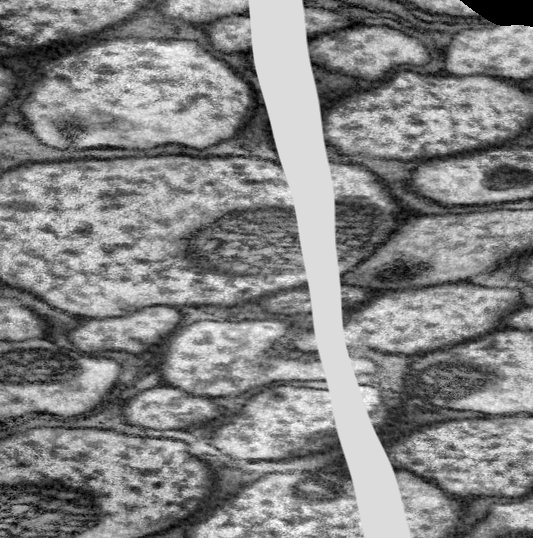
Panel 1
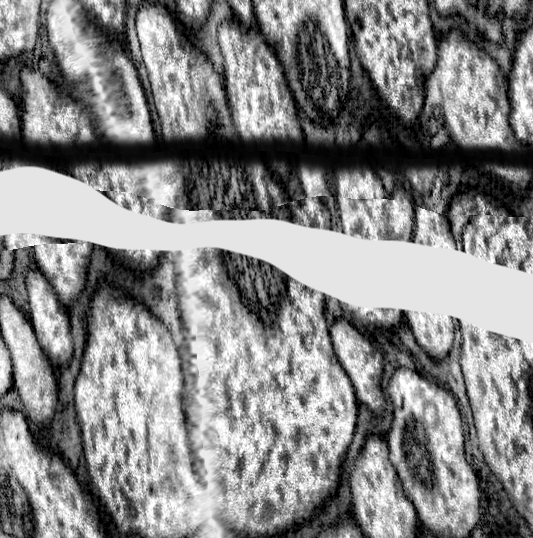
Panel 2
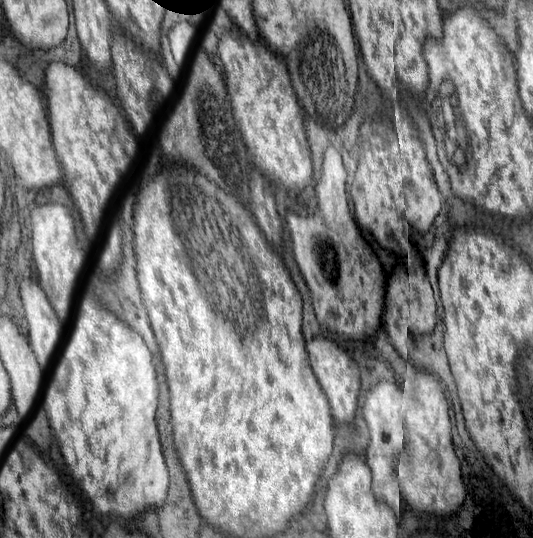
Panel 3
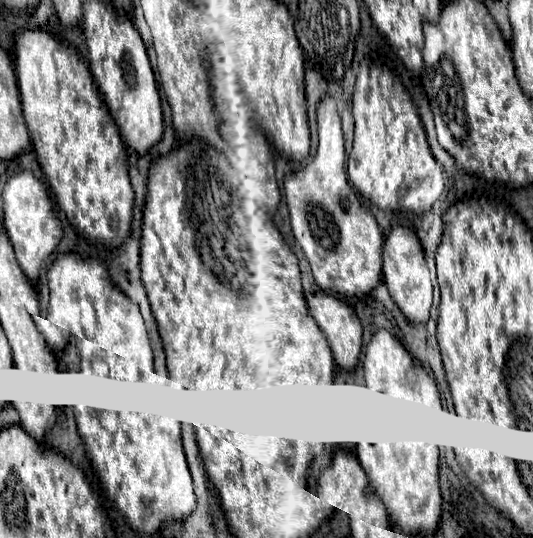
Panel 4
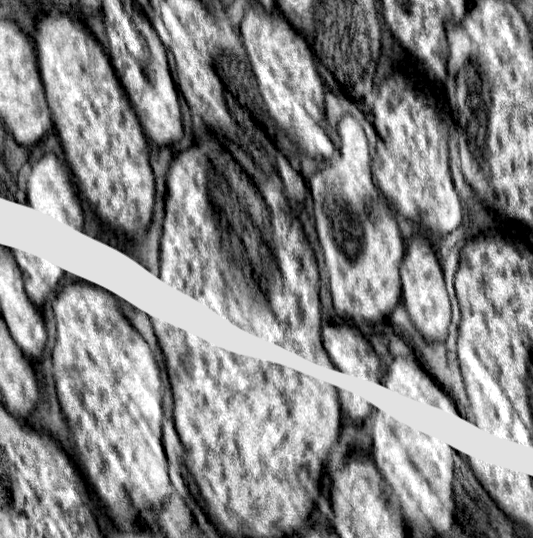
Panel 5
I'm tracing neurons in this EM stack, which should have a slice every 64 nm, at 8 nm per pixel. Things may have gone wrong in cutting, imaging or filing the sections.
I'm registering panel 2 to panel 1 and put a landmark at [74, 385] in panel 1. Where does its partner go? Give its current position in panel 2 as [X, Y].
[426, 411]

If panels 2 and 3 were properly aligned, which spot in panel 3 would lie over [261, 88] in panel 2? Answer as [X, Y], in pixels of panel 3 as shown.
[264, 94]

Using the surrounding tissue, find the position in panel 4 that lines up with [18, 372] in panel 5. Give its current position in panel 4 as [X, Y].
[40, 363]

